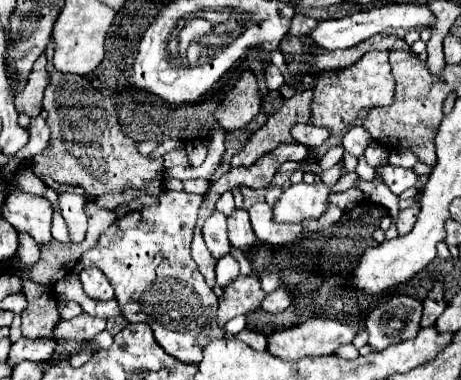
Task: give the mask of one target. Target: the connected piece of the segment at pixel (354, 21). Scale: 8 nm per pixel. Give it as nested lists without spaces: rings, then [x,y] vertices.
[[[386,3],[382,7],[372,7],[368,11],[360,11],[354,15],[346,15],[342,19],[334,17],[334,19],[326,19],[320,21],[312,31],[310,31],[310,39],[312,45],[324,49],[324,51],[334,51],[334,49],[348,49],[354,47],[358,43],[362,43],[364,39],[370,39],[372,35],[384,33],[386,29],[416,29],[416,27],[432,27],[436,23],[434,13],[428,9],[428,5],[418,5],[418,3]]]

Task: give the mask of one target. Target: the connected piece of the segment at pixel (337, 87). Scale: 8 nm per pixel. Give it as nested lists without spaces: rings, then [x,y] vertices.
[[[370,51],[358,63],[346,69],[312,73],[316,79],[314,85],[314,101],[312,101],[312,119],[310,123],[316,127],[330,129],[332,135],[344,133],[356,119],[362,109],[390,105],[394,101],[394,77],[390,73],[388,51]]]

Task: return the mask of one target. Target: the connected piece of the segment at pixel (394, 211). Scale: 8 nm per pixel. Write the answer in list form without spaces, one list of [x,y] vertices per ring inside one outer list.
[[[358,177],[358,189],[362,190],[366,199],[381,204],[391,210],[390,216],[392,223],[396,224],[399,215],[399,197],[394,195],[381,179],[374,181],[364,181]]]

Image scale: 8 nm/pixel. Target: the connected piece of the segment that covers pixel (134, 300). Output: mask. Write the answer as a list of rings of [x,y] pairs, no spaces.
[[[160,193],[160,203],[146,207],[142,211],[128,213],[122,219],[116,219],[102,235],[94,249],[86,251],[80,257],[82,267],[98,267],[108,281],[112,283],[116,291],[118,305],[124,313],[124,317],[130,323],[146,323],[154,331],[156,341],[160,347],[184,361],[184,363],[200,363],[202,349],[216,337],[230,337],[222,327],[216,323],[216,295],[206,285],[202,273],[198,271],[194,259],[190,257],[190,243],[198,219],[202,197],[200,195],[188,195],[188,193]]]

